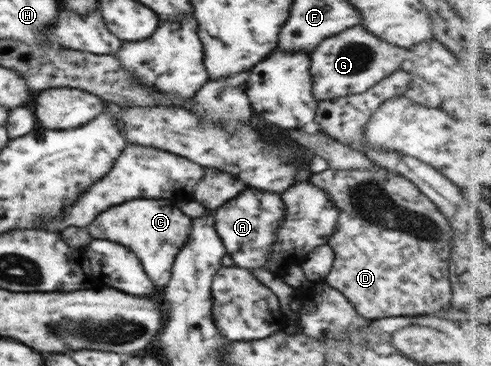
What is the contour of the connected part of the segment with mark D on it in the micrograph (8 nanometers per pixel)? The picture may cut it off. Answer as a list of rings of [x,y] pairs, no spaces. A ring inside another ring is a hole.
[[[382,168],[334,170],[313,173],[308,180],[321,188],[338,209],[336,232],[327,245],[334,251],[334,262],[324,281],[339,290],[361,317],[372,319],[434,315],[451,308],[452,285],[449,260],[454,231],[448,219],[415,184],[396,172]]]

